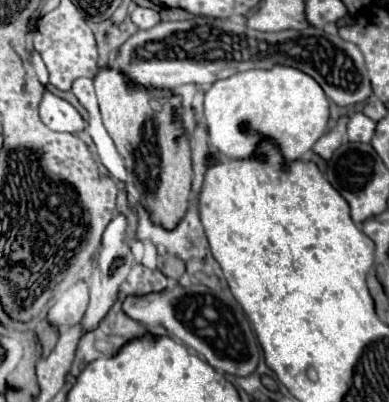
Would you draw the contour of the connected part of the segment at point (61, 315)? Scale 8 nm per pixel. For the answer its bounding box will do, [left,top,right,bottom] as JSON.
[47,282,89,328]

